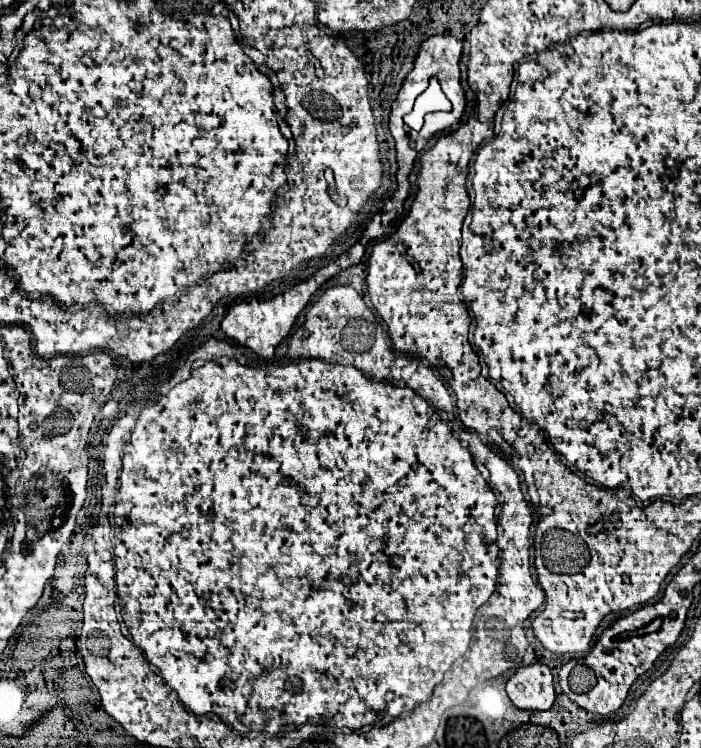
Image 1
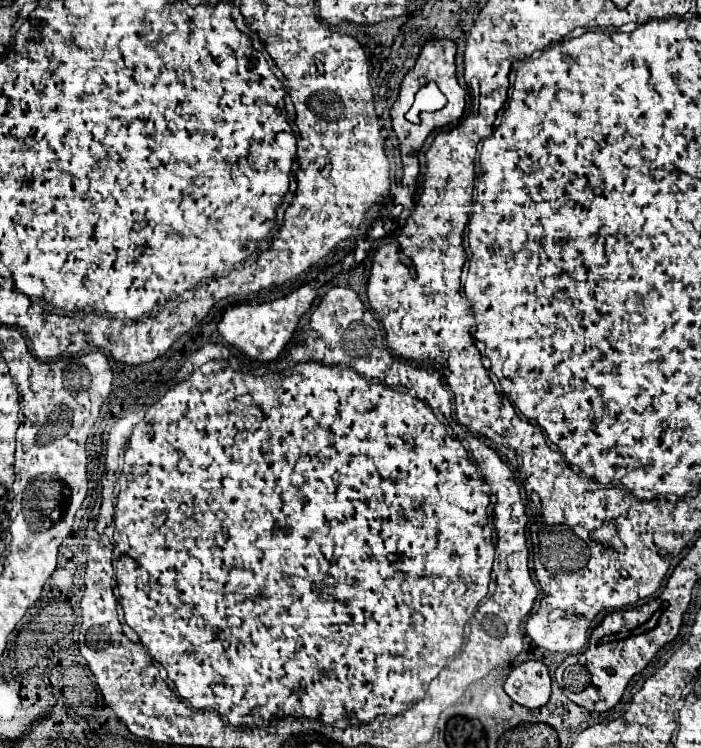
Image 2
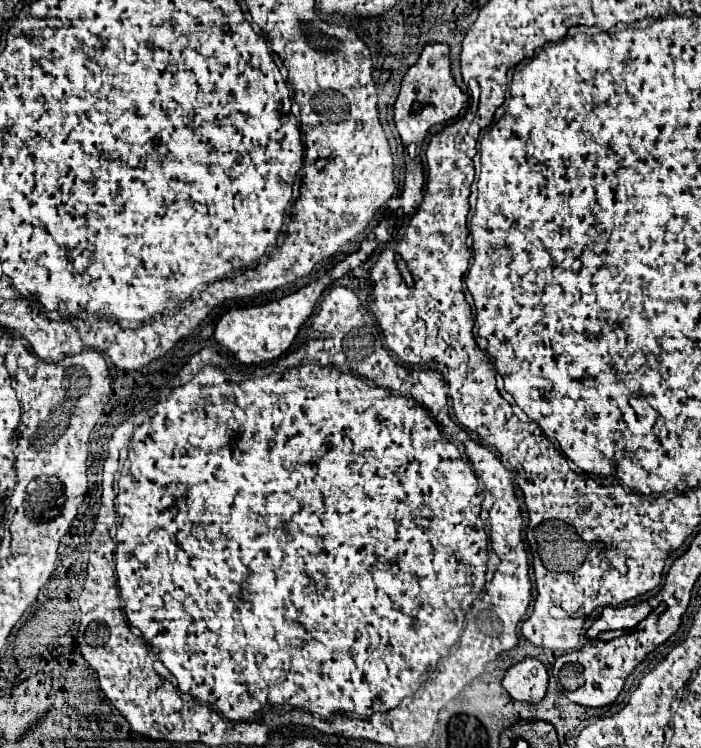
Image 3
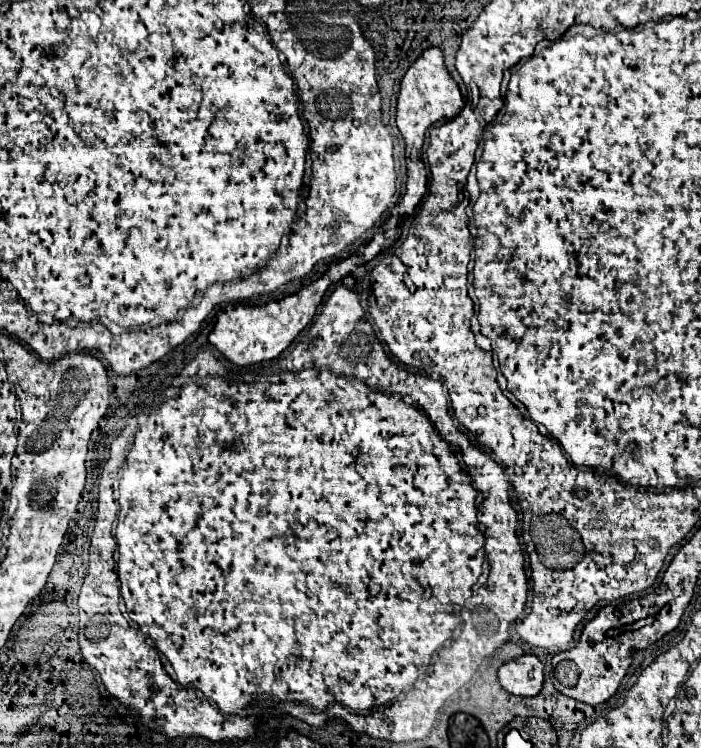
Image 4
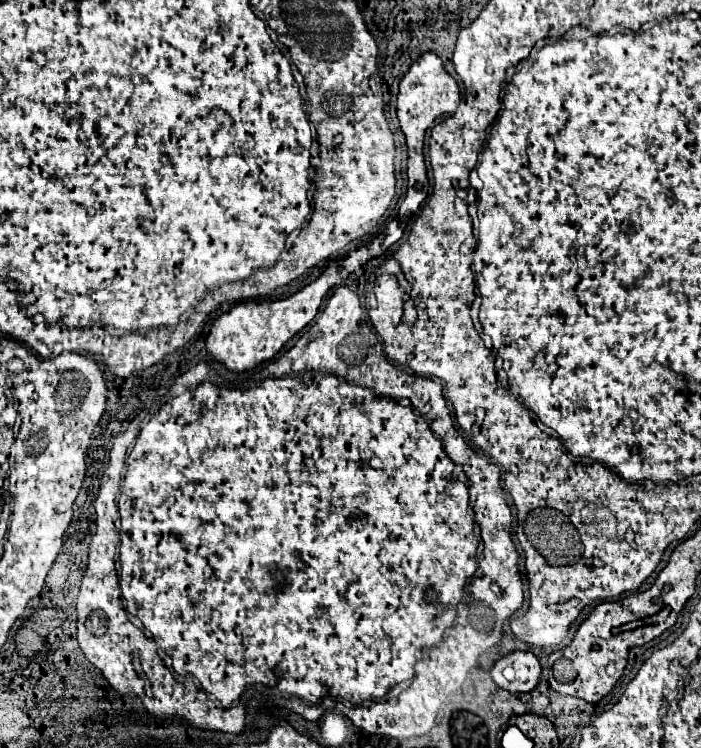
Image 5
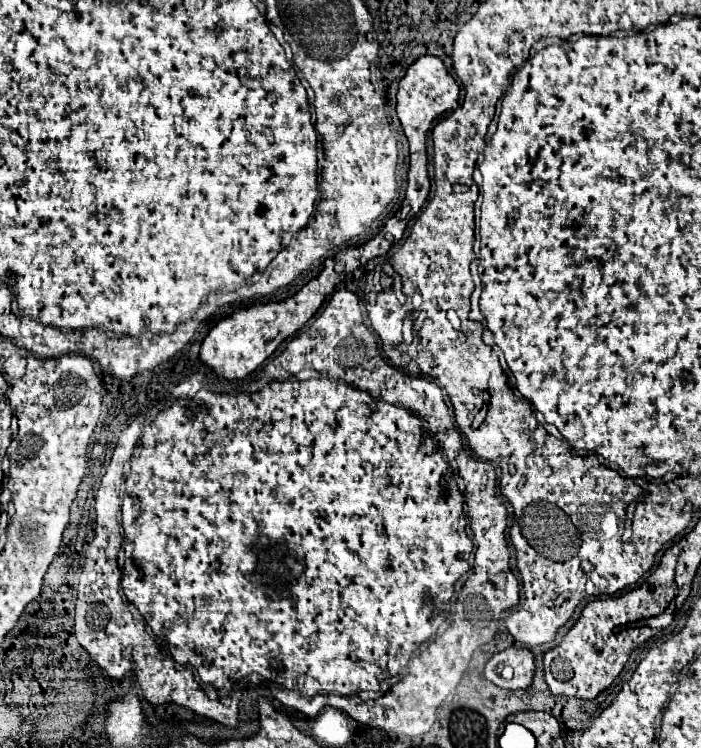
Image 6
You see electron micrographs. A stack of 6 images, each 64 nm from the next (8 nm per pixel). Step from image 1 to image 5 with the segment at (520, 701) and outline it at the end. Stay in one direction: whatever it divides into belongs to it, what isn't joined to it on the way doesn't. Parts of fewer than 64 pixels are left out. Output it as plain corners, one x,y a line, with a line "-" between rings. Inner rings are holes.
514,650
494,662
494,666
490,668
490,676
502,690
530,692
538,684
540,662
532,652
-
506,674
510,674
512,678
508,678

